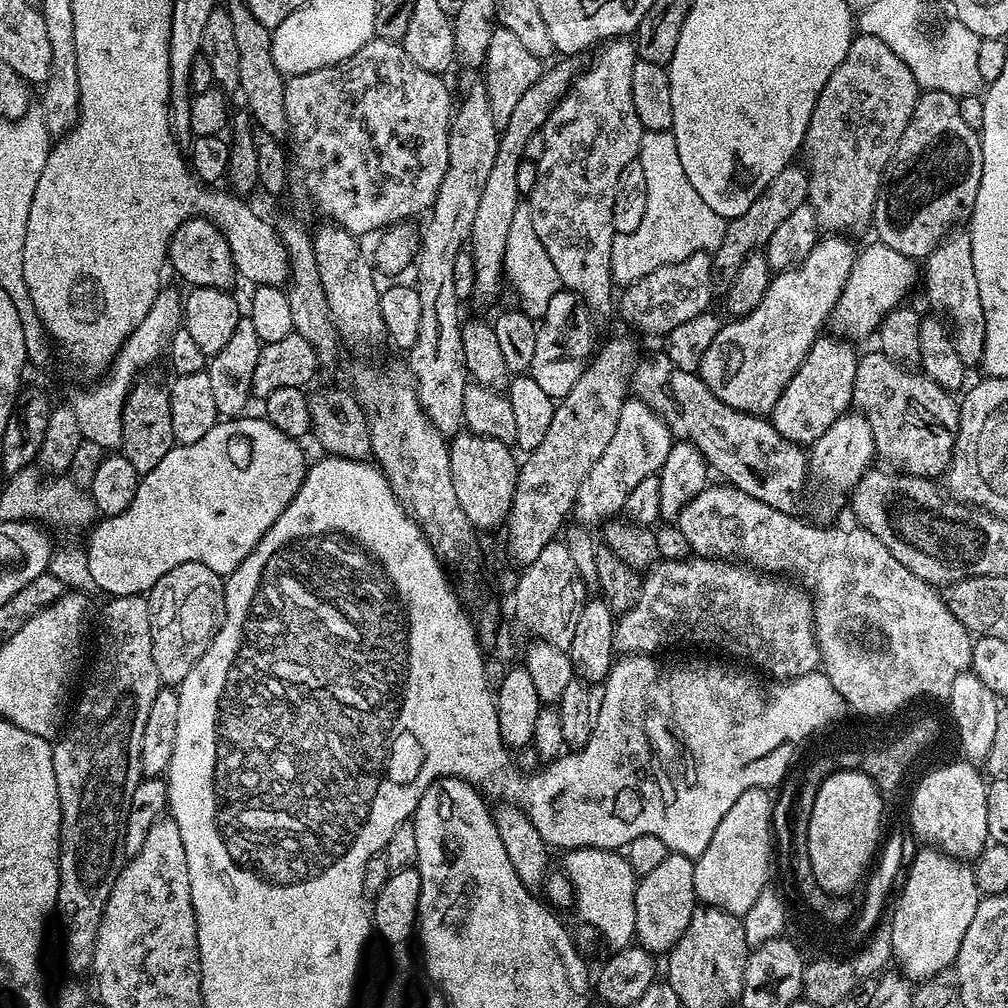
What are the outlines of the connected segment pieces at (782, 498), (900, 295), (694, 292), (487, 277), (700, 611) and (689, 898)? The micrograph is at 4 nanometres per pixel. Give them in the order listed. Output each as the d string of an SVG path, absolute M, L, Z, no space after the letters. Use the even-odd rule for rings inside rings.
M660 350L645 360L644 357L637 359L632 370L630 392L635 399L646 402L646 406L650 406L650 410L654 410L654 414L666 422L677 441L693 444L704 456L709 469L713 473L721 472L724 475L721 477L732 487L750 494L750 498L758 498L758 502L766 502L766 506L774 506L774 510L791 513L797 511L796 503L804 492L804 483L807 485L810 480L808 452L801 445L782 438L782 434L774 430L771 419L726 406L726 402L722 402L722 398L718 398L714 390L706 386L706 382L702 382L700 375L674 366L674 362L670 362L667 354Z
M879 242L861 247L850 270L850 278L846 278L846 286L842 286L842 294L832 307L831 331L844 338L871 337L879 328L880 319L905 303L904 295L915 280L917 283L918 264L915 259L898 254L898 250L890 250L890 246Z
M706 252L690 254L682 262L658 266L650 274L638 278L623 289L618 296L618 316L632 328L648 336L663 338L674 326L682 326L689 318L709 311L714 281L713 257Z
M572 58L557 59L553 68L545 67L540 73L538 82L522 94L522 99L514 106L510 118L502 121L499 129L498 150L494 154L494 166L486 177L486 187L482 190L482 198L478 201L478 211L474 213L474 224L470 237L470 251L474 266L473 293L484 300L492 300L500 292L500 280L505 279L504 255L506 254L506 234L510 230L510 222L514 218L514 210L521 203L522 193L518 190L518 166L526 158L526 142L534 138L548 121L548 115L555 110L558 102L568 92L573 80L578 75L577 61Z
M693 555L684 560L660 560L643 573L635 606L617 619L615 647L624 654L656 654L659 653L659 648L668 648L671 644L697 644L700 648L717 648L718 651L729 652L730 655L737 656L740 660L749 660L750 663L757 664L757 666L752 666L759 669L761 673L777 680L790 680L794 676L815 672L821 667L821 662L820 651L816 645L816 623L812 621L814 601L799 583L791 584L788 580L791 579L781 578L779 575L762 572L751 566L745 566L743 563L723 558Z
M669 852L654 870L639 877L634 894L635 939L653 954L671 952L678 938L682 938L686 926L690 926L690 918L697 906L693 857Z

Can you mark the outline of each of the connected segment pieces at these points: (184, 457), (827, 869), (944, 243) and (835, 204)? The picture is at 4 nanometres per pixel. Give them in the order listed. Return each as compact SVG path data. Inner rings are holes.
M241 414L235 418L221 419L205 436L198 438L198 442L176 444L170 450L170 454L166 454L166 458L162 458L162 462L158 462L158 466L154 466L154 470L141 475L140 485L134 494L134 502L130 502L130 506L126 510L122 510L122 514L103 517L87 533L89 536L86 555L90 574L94 574L94 582L101 593L108 592L104 594L109 597L147 594L156 585L158 578L162 578L162 574L166 574L166 570L174 570L174 566L182 566L182 562L202 562L202 566L210 566L210 570L227 578L232 575L234 570L238 570L240 563L256 549L258 542L266 534L266 530L270 530L270 526L274 526L274 522L278 522L278 514L282 514L282 510L286 510L286 506L290 506L294 494L298 494L304 481L306 463L304 464L304 452L296 445L299 443L293 437L282 434L267 418L248 415Z
M835 770L821 782L817 796L814 798L813 813L810 814L807 850L817 886L824 888L826 892L848 894L852 892L850 890L856 883L860 884L865 879L882 840L880 819L884 816L884 800L880 797L879 790L881 789L878 784L867 773L859 770L853 772Z
M953 230L940 241L939 246L934 249L922 264L922 284L924 280L924 292L928 300L937 308L935 311L943 316L946 321L954 342L954 350L958 350L958 358L962 358L965 366L979 365L984 358L984 347L986 346L986 314L982 314L982 297L978 294L978 277L974 274L974 254L970 242L970 231Z
M863 34L853 39L850 50L846 50L846 58L838 62L838 70L830 74L826 86L822 86L822 94L818 94L802 145L802 156L808 159L806 203L814 210L816 223L825 233L852 234L848 232L860 232L872 224L880 180L898 146L898 138L902 138L902 130L906 130L910 122L910 114L914 114L921 91L906 62L902 62L886 42Z

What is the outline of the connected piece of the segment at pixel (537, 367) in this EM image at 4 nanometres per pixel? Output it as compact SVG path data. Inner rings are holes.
M561 290L550 298L546 314L538 320L538 346L534 346L534 362L530 369L534 382L538 382L538 386L542 386L546 394L554 398L570 394L570 390L574 390L574 382L582 378L584 368L592 359L594 345L597 343L592 324L594 325L592 313L573 292Z

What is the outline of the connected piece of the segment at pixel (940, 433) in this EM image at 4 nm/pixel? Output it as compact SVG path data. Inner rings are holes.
M871 350L856 361L852 402L855 411L870 422L870 434L874 434L875 455L880 456L889 469L908 472L911 476L936 478L947 469L952 461L952 447L956 441L956 431L960 429L960 406L957 397L947 392L938 382L927 378L915 380L907 367L886 358L879 350Z

